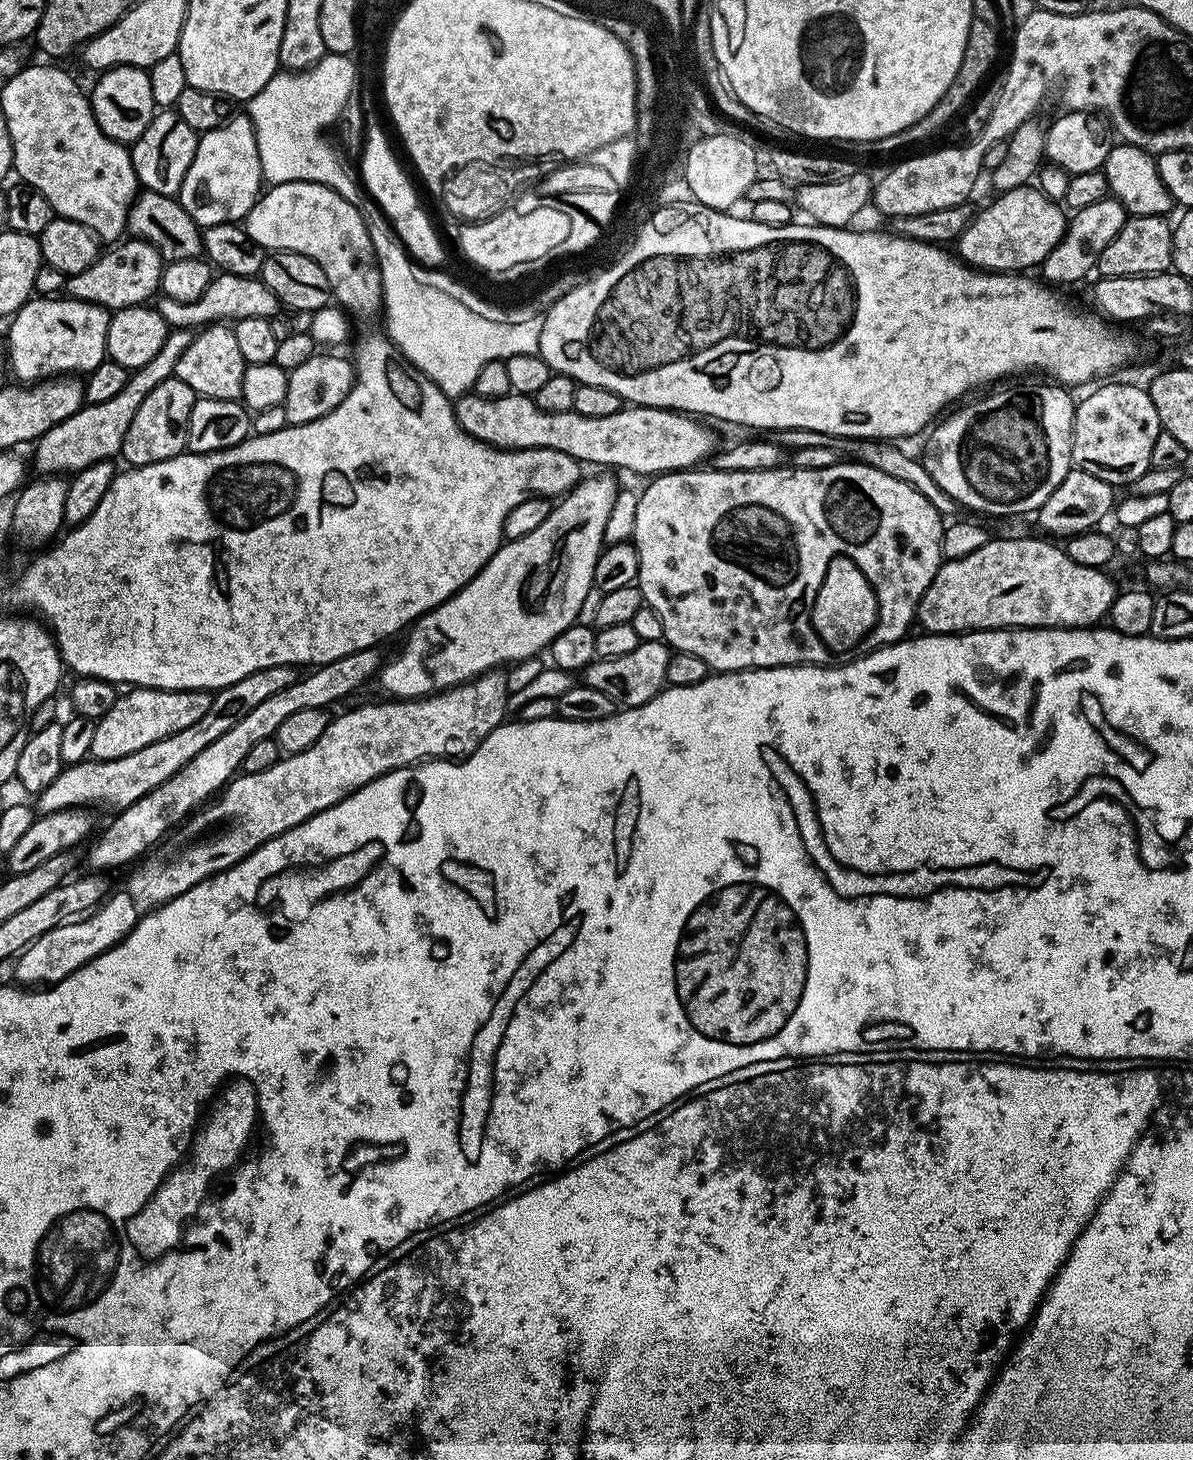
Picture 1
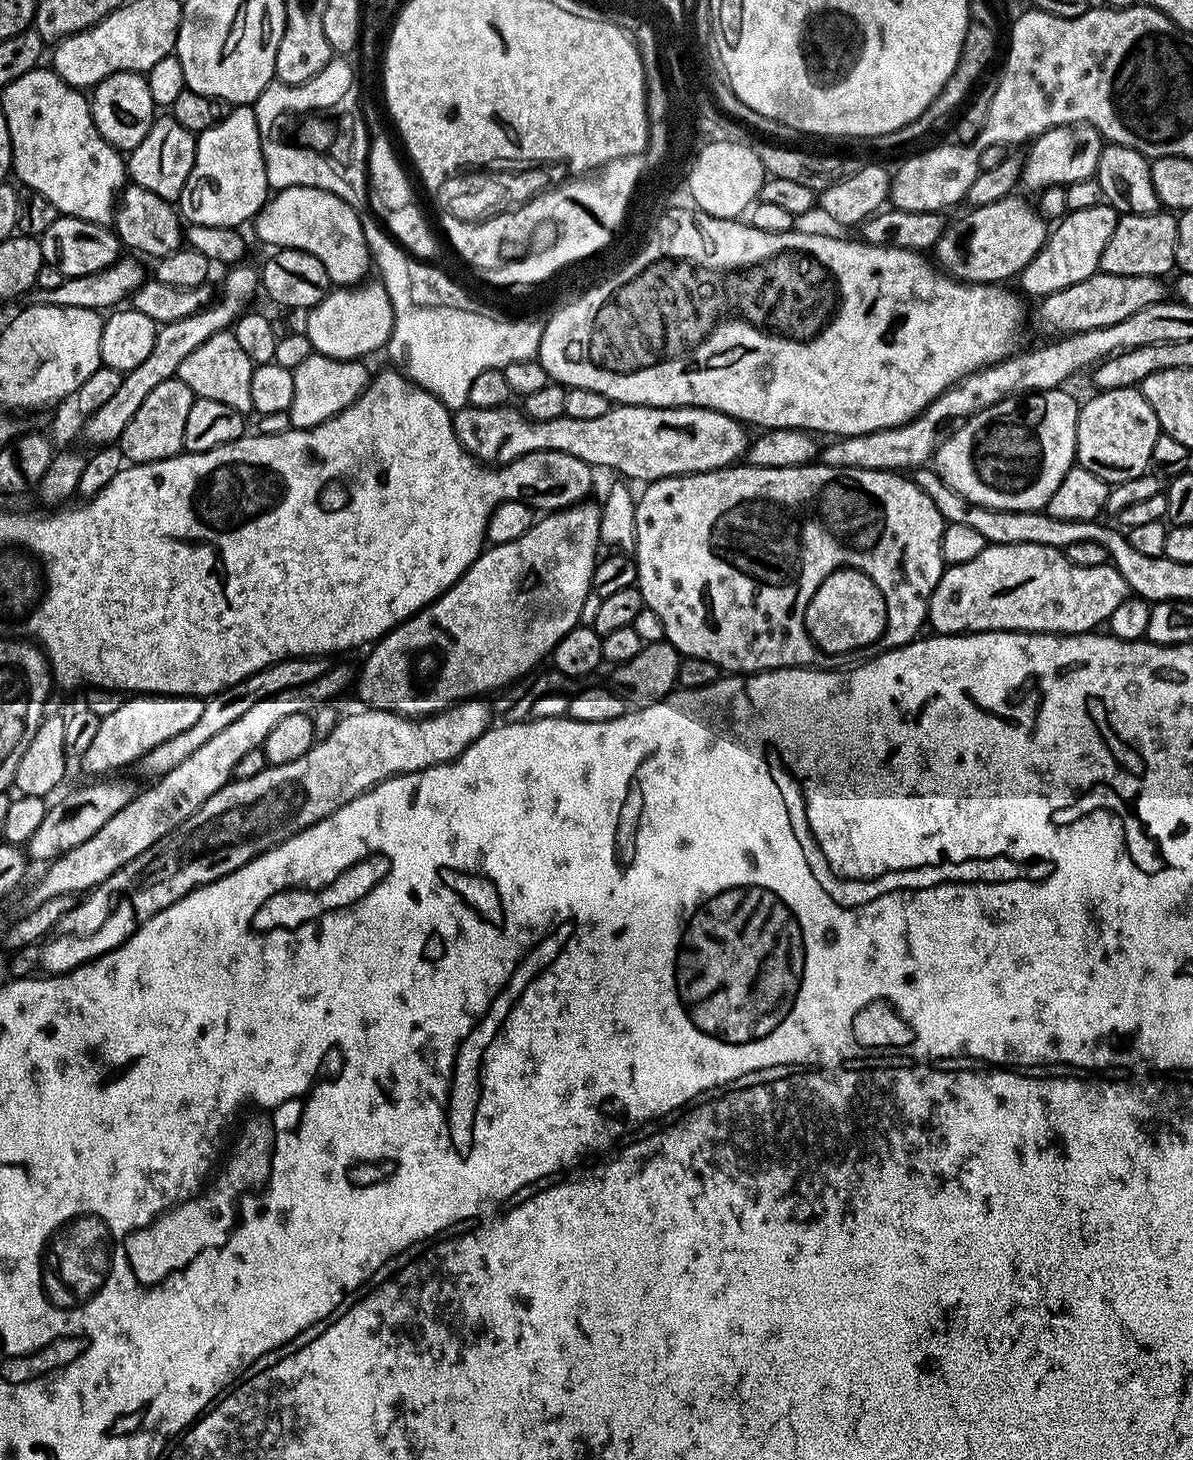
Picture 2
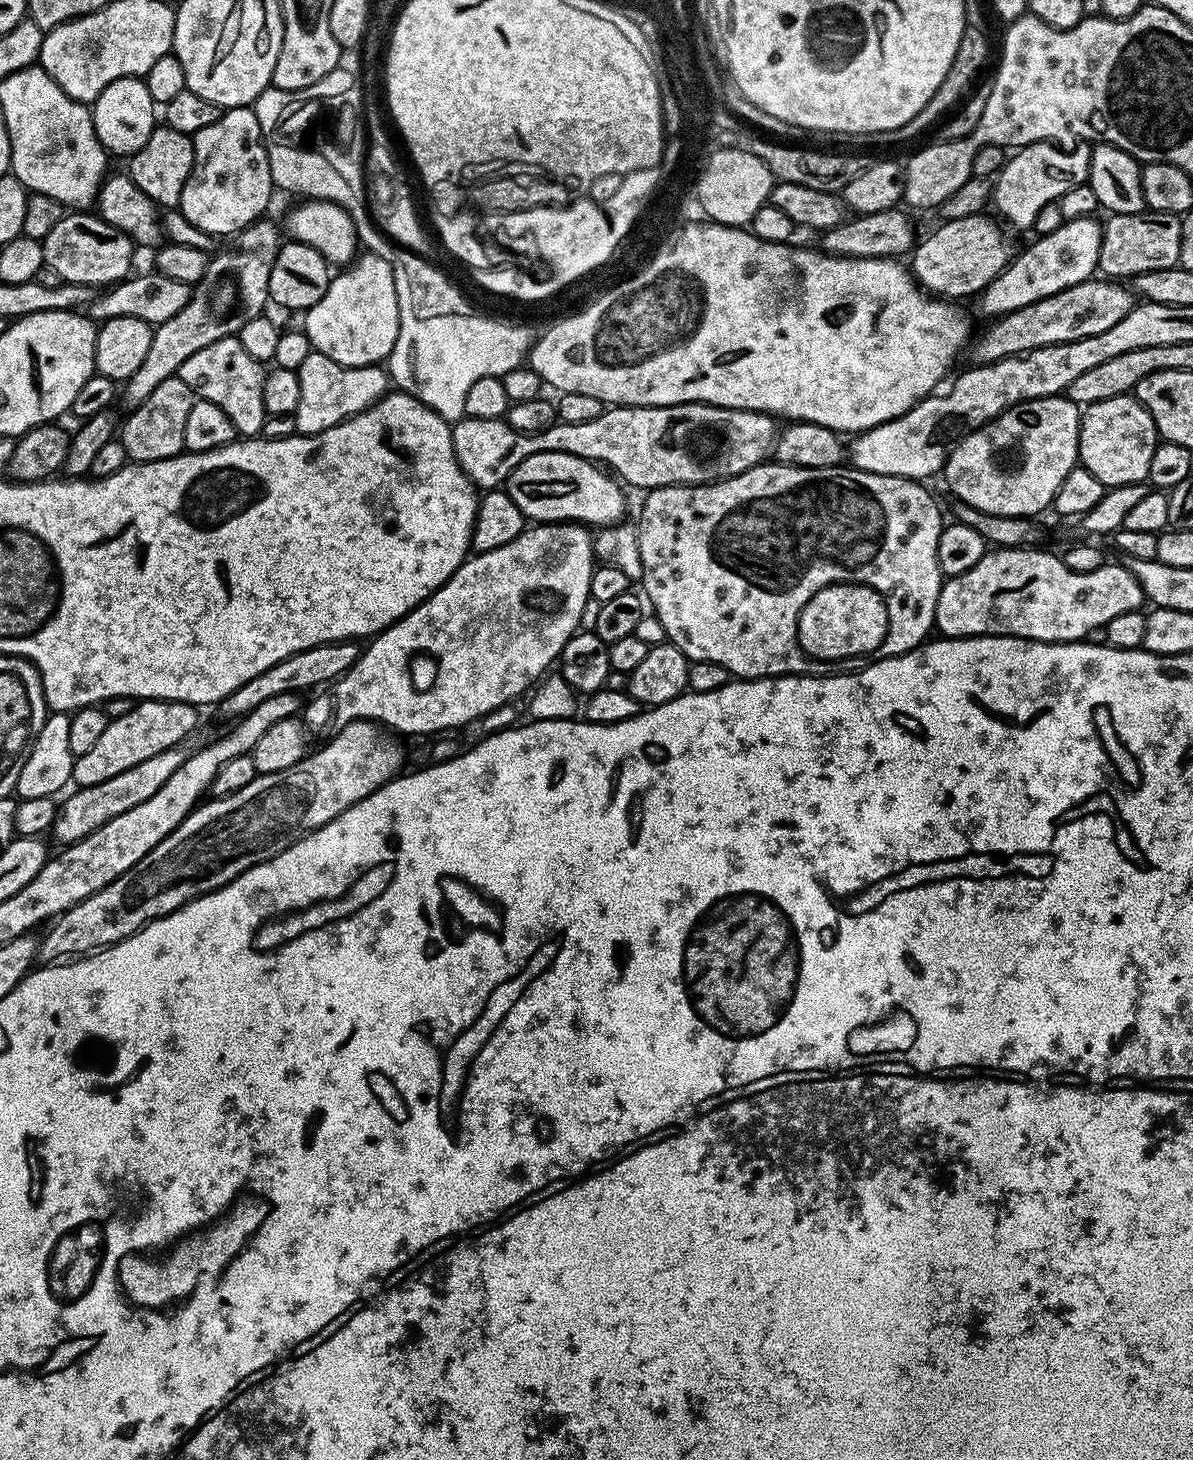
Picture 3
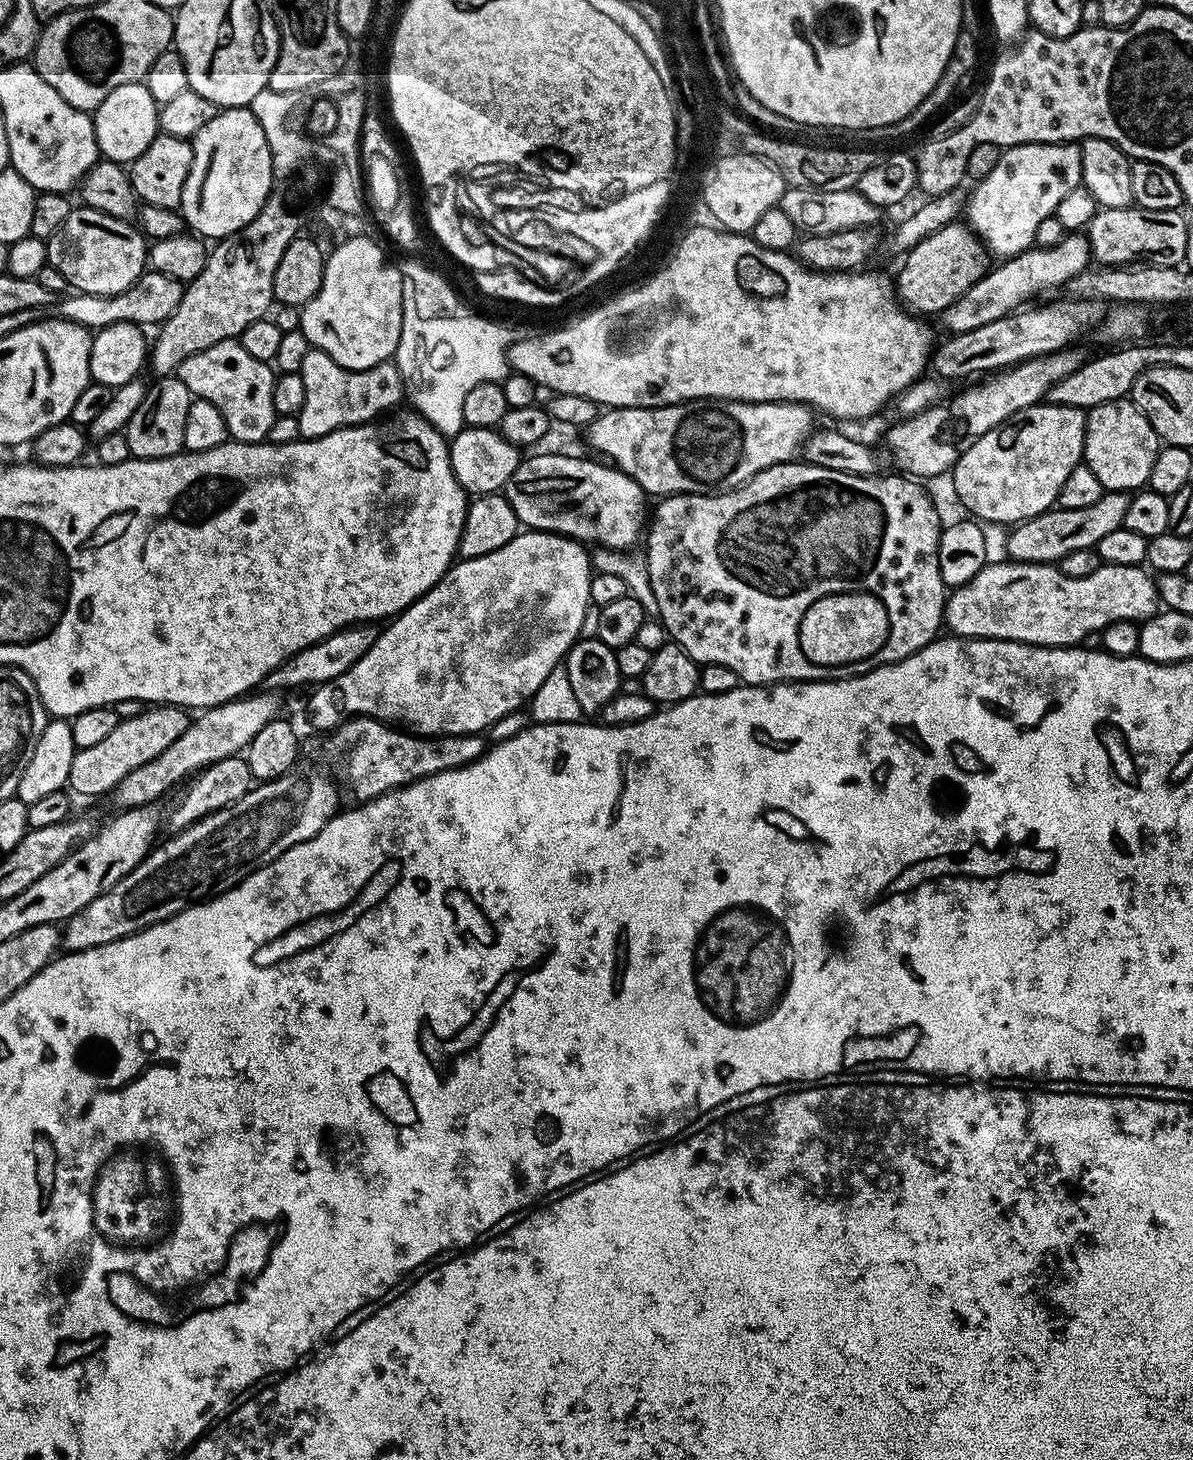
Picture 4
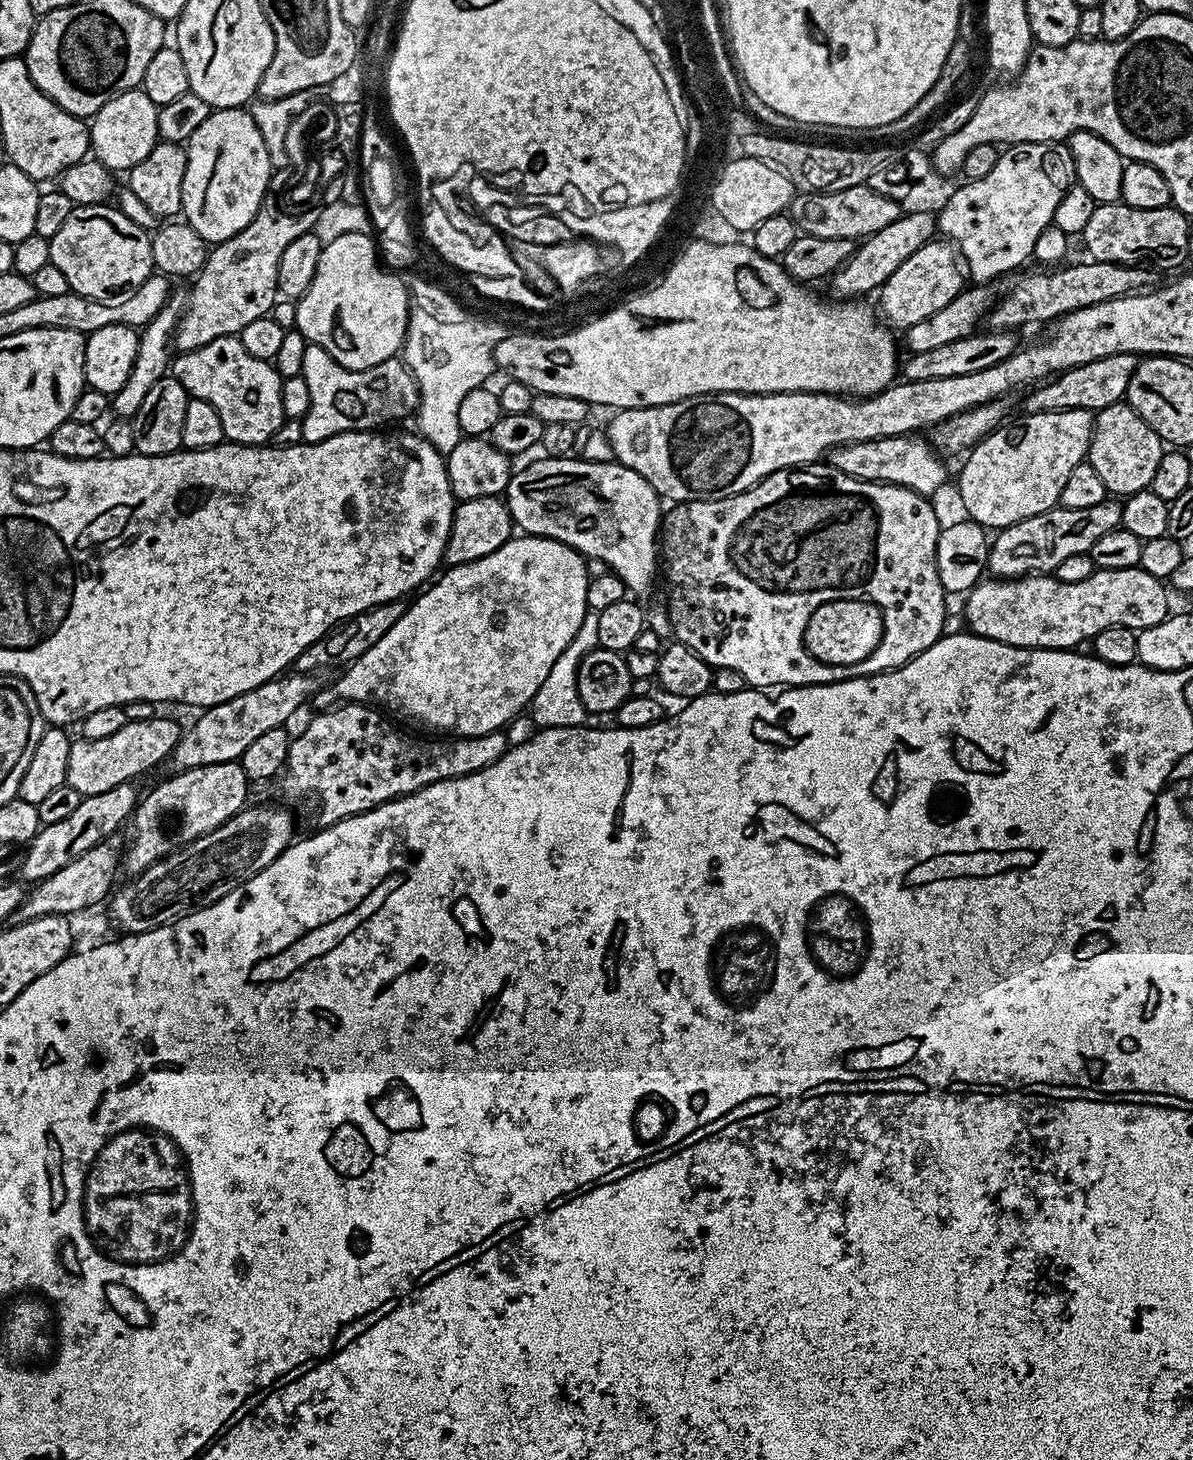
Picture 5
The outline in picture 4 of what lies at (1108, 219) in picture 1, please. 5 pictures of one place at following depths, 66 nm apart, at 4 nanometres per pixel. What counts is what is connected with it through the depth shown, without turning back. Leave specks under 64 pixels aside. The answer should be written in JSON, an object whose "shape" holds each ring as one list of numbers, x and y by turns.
{"shape":[[1066,234,1049,248,1033,246,1016,256,1001,259,997,268,996,265,989,267,981,280,974,282,974,286,970,286,966,294,959,296,942,313,945,333,965,332,974,330,977,326,986,326,986,322,998,322,998,318,1006,318,1027,302,1035,301,1035,296,1043,288,1063,289,1075,276,1089,267,1091,260,1092,251,1087,235,1084,234]]}

